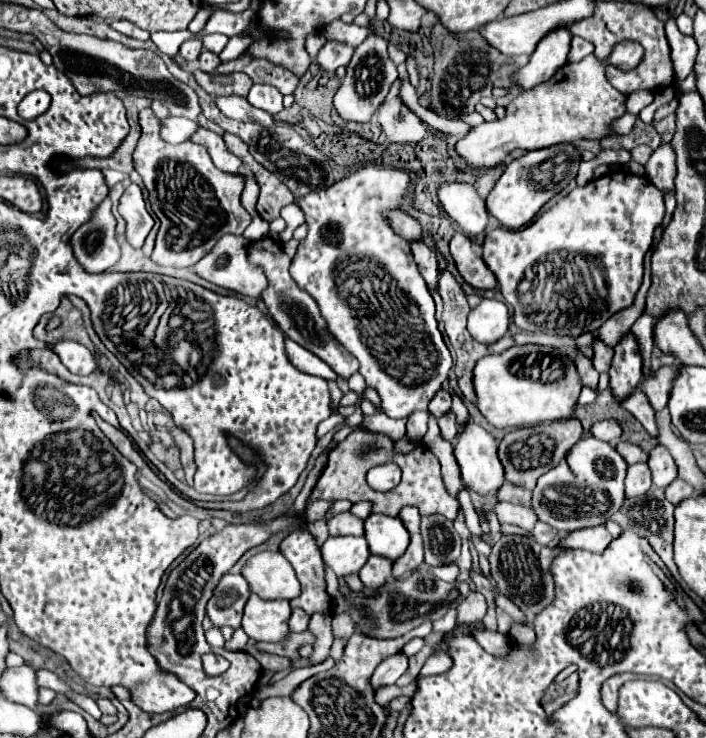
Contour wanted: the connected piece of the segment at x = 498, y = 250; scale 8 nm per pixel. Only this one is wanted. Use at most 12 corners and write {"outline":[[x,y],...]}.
{"outline":[[626,170],[574,188],[484,262],[526,332],[628,308],[664,194]]}

